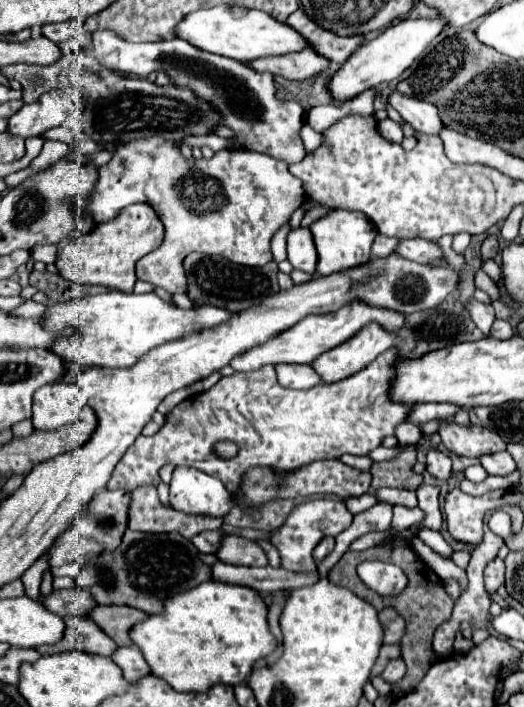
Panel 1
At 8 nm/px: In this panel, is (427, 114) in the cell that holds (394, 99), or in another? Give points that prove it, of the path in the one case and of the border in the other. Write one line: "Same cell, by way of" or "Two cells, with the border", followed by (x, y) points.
Same cell, by way of (411, 108)

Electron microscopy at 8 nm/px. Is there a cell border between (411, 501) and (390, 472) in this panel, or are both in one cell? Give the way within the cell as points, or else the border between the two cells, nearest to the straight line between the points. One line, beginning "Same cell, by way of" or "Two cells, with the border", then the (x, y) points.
Two cells, with the border (372, 490), (382, 488), (401, 488), (408, 490), (416, 490)

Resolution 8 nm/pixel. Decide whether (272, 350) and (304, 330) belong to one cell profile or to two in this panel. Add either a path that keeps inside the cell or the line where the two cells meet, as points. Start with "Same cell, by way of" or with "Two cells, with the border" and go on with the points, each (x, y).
Same cell, by way of (288, 346)

